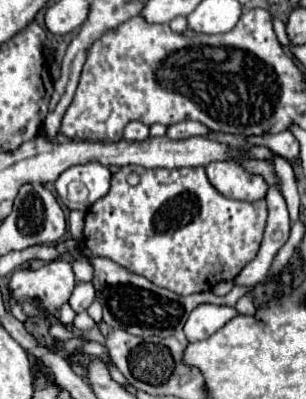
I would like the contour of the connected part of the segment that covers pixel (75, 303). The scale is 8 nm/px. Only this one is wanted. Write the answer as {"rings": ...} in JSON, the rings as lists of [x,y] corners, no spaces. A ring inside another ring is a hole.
{"rings":[[[77,283],[73,293],[71,293],[71,299],[69,299],[69,305],[75,313],[81,313],[85,311],[91,303],[95,301],[95,289],[91,283]]]}

